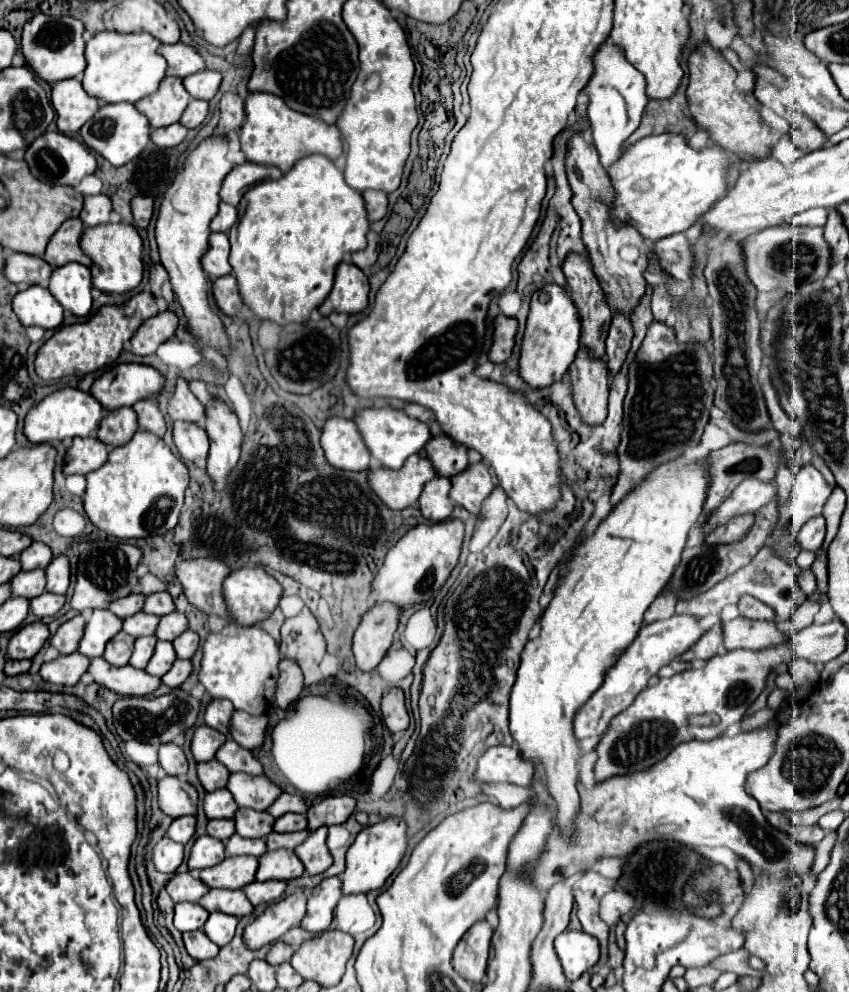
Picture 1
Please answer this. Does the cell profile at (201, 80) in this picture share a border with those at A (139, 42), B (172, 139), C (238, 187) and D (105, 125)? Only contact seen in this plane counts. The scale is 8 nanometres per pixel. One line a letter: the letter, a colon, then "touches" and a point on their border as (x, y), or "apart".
A: apart
B: apart
C: apart
D: apart

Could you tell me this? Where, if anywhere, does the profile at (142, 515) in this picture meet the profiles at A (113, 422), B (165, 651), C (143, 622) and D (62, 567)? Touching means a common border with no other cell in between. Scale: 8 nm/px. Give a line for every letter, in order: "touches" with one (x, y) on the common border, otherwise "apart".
A: touches (126, 442)
B: apart
C: apart
D: apart

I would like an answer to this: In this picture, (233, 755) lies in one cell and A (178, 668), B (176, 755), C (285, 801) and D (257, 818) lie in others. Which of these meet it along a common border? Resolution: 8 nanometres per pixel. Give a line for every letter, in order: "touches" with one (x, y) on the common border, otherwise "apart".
A: apart
B: apart
C: apart
D: apart

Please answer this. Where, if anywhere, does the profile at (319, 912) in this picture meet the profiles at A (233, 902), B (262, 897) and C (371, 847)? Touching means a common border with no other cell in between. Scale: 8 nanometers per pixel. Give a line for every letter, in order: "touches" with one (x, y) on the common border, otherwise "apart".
A: apart
B: apart
C: touches (340, 885)

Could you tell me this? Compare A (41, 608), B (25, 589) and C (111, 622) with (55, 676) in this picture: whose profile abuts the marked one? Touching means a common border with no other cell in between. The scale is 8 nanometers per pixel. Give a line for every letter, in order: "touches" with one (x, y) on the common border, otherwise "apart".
A: apart
B: apart
C: touches (84, 654)

